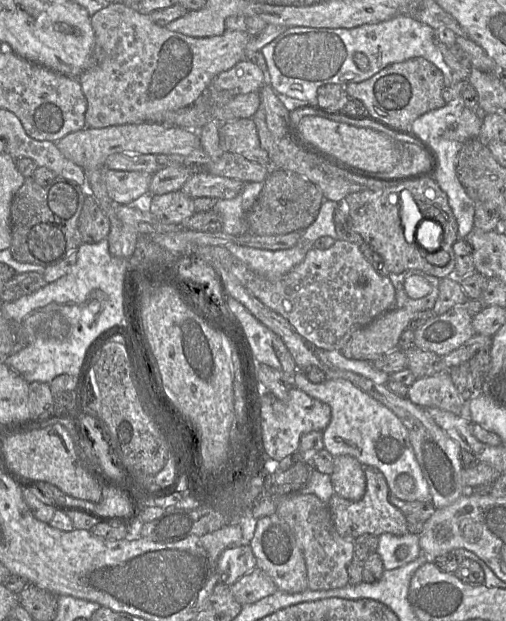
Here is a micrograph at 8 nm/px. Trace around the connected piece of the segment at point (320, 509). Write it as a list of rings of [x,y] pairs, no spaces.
[[[289,493],[278,497],[276,514],[288,524],[302,550],[308,589],[330,590],[349,584],[348,566],[353,561],[355,543],[338,533],[327,503],[314,494]]]

